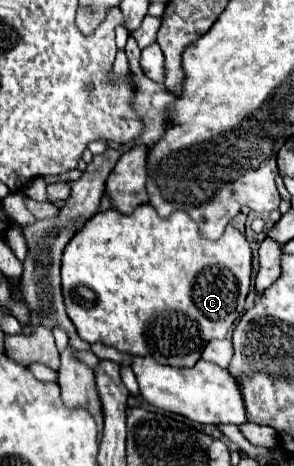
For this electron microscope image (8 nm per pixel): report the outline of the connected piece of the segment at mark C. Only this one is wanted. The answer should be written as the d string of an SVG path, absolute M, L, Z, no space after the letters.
M139 205L131 215L123 215L115 209L109 209L105 213L93 215L81 231L75 233L75 237L69 241L69 245L63 251L63 265L61 265L61 279L63 279L63 297L65 297L65 309L73 325L77 327L77 333L87 343L103 343L111 345L123 353L141 355L141 357L153 357L161 365L173 365L173 367L191 367L201 359L201 353L205 345L211 339L225 339L229 327L233 321L237 321L243 315L245 309L245 297L251 287L251 271L253 271L253 249L247 241L247 237L235 229L233 225L227 225L225 233L217 241L207 241L205 237L199 237L199 229L187 213L177 211L171 213L167 219L161 219L153 205Z

